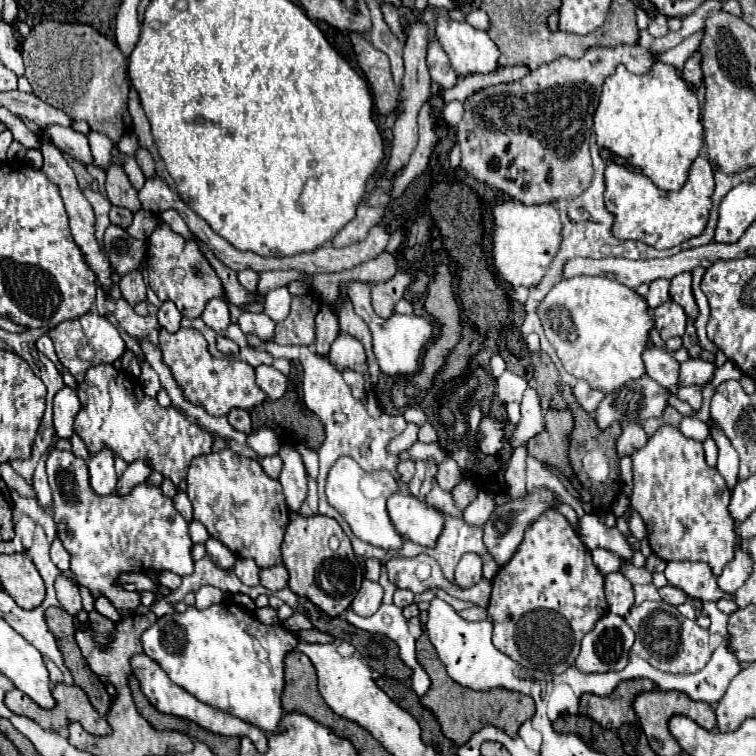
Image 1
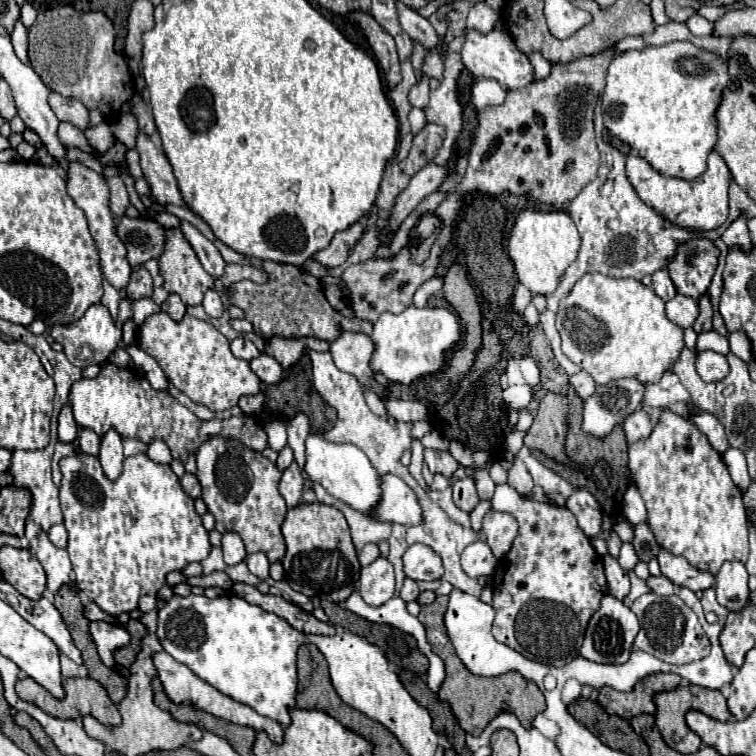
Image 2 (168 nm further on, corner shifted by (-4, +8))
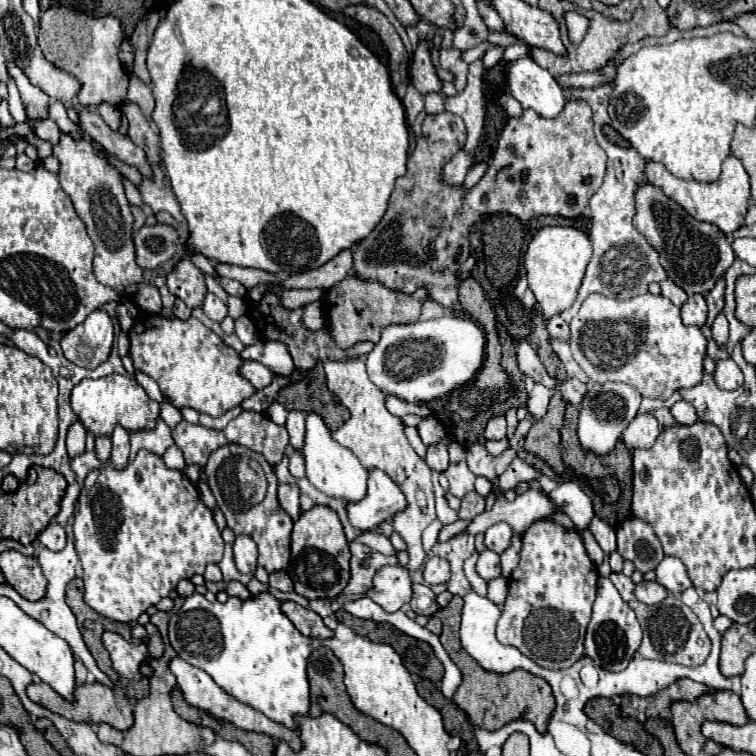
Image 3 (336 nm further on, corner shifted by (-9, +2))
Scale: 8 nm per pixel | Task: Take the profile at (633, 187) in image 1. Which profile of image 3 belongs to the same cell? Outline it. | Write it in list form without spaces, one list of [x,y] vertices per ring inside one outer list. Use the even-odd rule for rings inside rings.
[[[728,156],[722,164],[720,178],[716,182],[708,182],[708,184],[702,184],[696,180],[676,178],[658,162],[646,162],[644,174],[646,174],[646,182],[650,182],[652,186],[658,186],[668,198],[678,202],[692,218],[718,226],[726,236],[730,236],[732,232],[736,232],[744,224],[748,198],[750,198],[750,182],[748,182],[748,174],[742,168],[738,158]]]

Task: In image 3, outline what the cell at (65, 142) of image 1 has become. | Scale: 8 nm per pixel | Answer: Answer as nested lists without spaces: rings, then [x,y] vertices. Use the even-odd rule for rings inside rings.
[[[44,120],[44,122],[30,122],[32,124],[32,128],[34,128],[34,132],[42,138],[42,140],[48,140],[48,142],[58,142],[58,138],[60,138],[60,130],[58,130],[58,126],[56,126],[56,122],[54,120]]]

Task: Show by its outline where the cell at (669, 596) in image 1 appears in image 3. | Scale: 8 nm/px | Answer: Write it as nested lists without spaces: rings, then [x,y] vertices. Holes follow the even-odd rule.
[[[640,582],[638,586],[636,586],[636,590],[634,590],[634,594],[636,594],[636,598],[640,600],[640,602],[644,602],[644,604],[658,604],[658,602],[662,602],[670,592],[662,586],[662,584],[658,584],[658,582]]]

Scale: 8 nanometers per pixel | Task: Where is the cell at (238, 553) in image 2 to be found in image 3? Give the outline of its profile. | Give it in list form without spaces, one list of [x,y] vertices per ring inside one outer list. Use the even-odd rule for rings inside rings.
[[[236,536],[234,562],[236,562],[238,572],[242,572],[242,574],[254,572],[256,570],[256,558],[258,558],[256,542],[250,536]]]

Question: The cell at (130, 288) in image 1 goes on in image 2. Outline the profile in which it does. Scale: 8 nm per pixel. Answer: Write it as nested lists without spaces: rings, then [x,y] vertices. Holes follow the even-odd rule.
[[[141,266],[137,270],[133,270],[133,276],[127,284],[127,298],[129,300],[139,300],[139,298],[145,298],[145,296],[151,296],[153,294],[153,280],[151,280],[151,274]]]

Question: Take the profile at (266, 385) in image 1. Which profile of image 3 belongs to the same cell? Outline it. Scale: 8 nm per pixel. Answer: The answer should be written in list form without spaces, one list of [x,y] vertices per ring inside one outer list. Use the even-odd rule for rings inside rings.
[[[244,362],[240,372],[242,372],[242,376],[246,376],[252,382],[252,386],[256,390],[266,388],[274,380],[274,372],[266,366],[262,366],[260,362]]]

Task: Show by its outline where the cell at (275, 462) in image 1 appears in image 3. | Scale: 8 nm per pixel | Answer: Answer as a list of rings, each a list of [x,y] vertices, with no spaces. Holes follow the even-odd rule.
[[[298,452],[290,458],[290,474],[294,478],[304,478],[304,458]]]

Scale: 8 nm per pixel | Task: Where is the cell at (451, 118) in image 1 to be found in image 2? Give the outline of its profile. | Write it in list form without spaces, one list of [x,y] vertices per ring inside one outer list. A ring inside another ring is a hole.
[[[477,80],[473,84],[473,92],[471,92],[471,102],[475,104],[477,110],[483,110],[487,106],[499,106],[505,102],[507,92],[495,82],[495,80]]]

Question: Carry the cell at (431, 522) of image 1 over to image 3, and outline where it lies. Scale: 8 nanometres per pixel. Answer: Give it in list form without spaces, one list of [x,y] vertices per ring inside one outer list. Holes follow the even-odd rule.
[[[372,470],[368,476],[368,494],[360,502],[348,504],[350,524],[358,530],[372,530],[374,526],[394,518],[406,508],[406,496],[400,486],[382,470]]]

